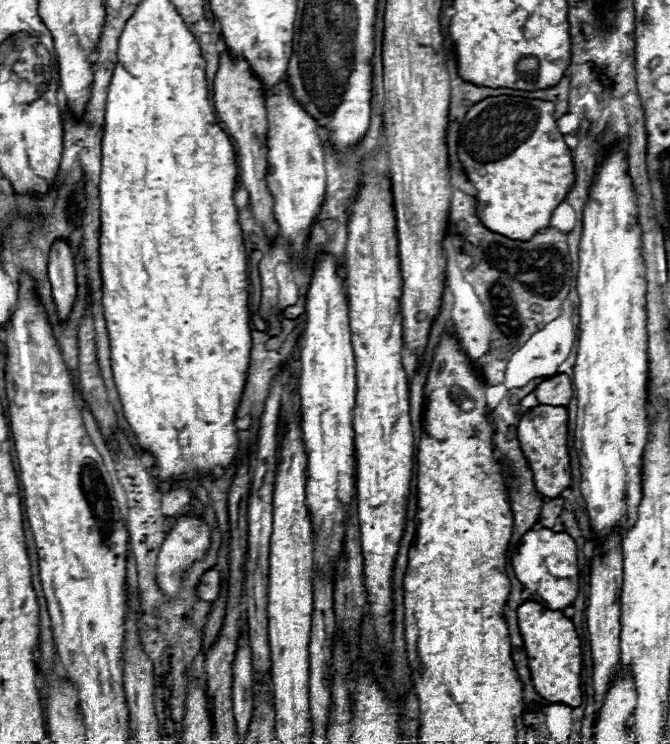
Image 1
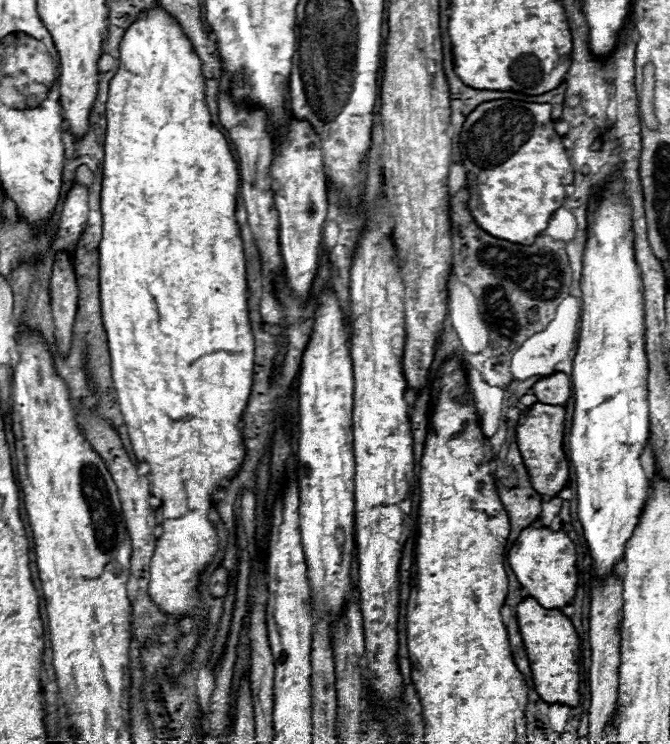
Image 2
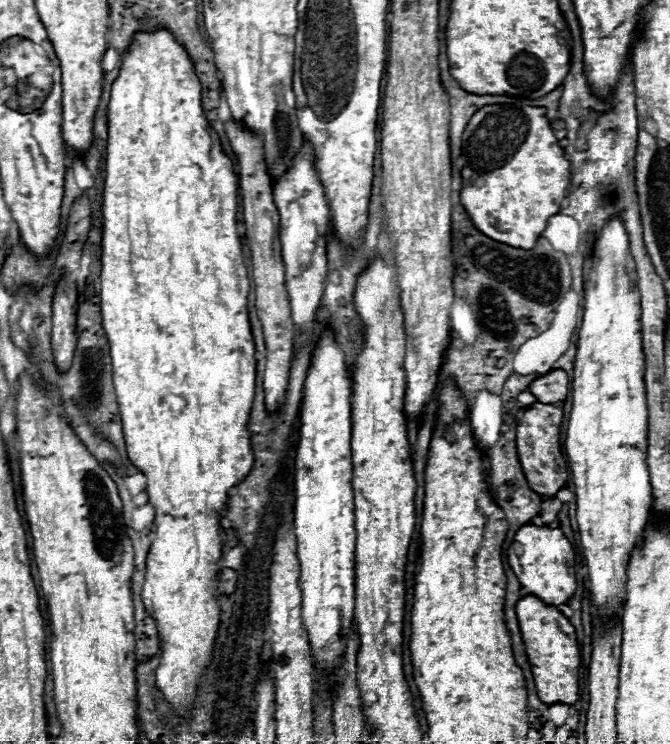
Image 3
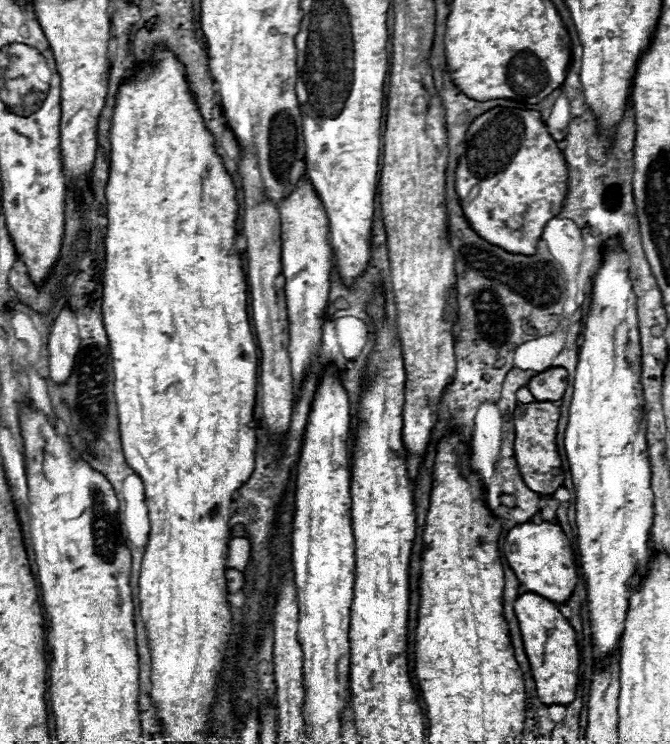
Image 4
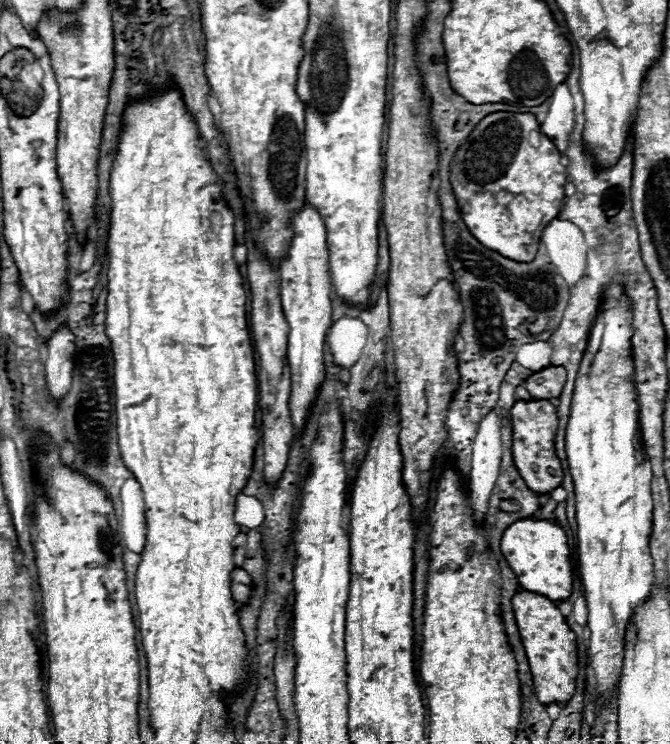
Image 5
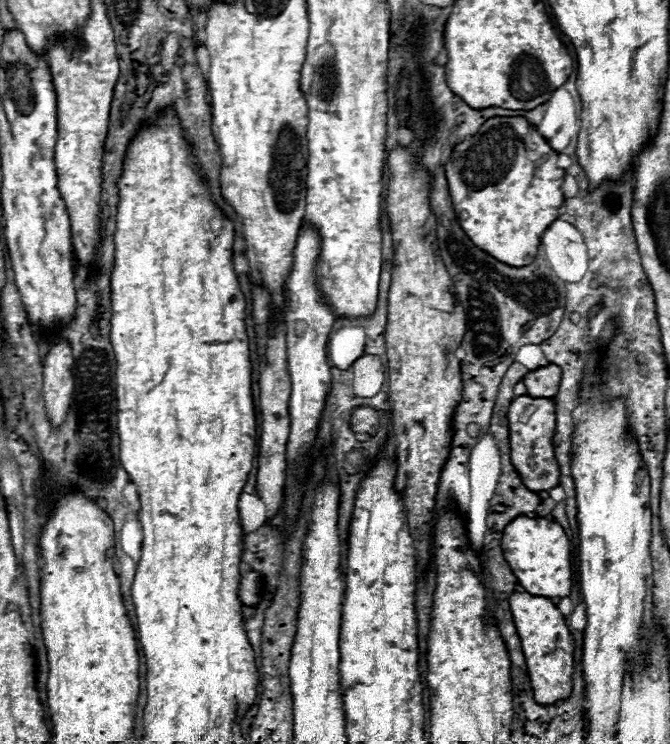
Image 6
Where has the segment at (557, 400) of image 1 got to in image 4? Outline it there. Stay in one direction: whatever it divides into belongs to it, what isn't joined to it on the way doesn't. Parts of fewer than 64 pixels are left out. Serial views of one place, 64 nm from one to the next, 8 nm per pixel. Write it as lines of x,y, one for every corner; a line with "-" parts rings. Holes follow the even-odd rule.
550,368
550,370
544,370
542,374
536,374
534,378
530,378
530,382
526,386
538,402
540,400
556,402
564,396
566,384
568,384
568,372
564,368

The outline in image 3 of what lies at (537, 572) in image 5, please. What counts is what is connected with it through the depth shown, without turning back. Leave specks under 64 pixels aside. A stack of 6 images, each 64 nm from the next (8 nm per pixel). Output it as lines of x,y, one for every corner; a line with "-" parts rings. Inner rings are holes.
526,524
522,530
518,530
512,538
512,544
506,550
506,558
510,568
514,570
516,578
520,580
522,588
528,594
538,596
546,604
560,606
566,604
574,590
576,590
576,572
574,572
574,550
568,538
562,534
560,528
552,526
534,526

